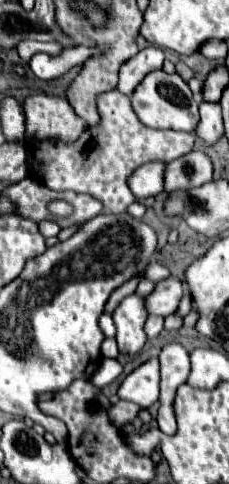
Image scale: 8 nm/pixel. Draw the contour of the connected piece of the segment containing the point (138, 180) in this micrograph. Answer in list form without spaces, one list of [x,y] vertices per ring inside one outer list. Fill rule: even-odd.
[[[147,162],[129,178],[129,188],[137,198],[149,198],[163,192],[165,162]]]

